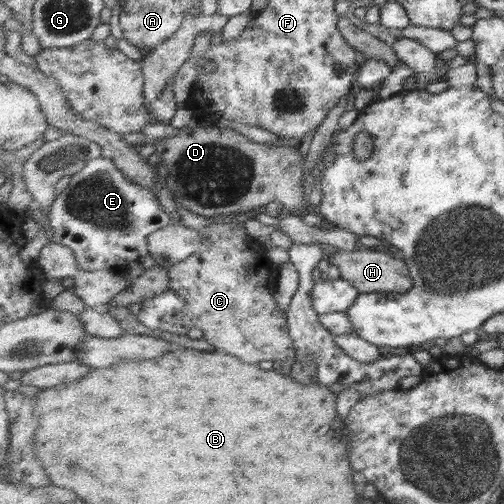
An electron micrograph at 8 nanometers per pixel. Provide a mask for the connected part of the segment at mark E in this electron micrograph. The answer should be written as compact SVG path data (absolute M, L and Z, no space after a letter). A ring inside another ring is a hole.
M103 156L91 159L82 171L72 176L72 181L51 204L49 224L53 228L53 243L67 246L76 256L79 268L89 272L112 270L126 273L143 262L149 254L148 236L171 224L169 214L161 208L157 195L129 180L113 160Z

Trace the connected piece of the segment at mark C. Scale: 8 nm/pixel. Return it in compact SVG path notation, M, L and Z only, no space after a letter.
M243 218L232 223L210 223L208 227L199 230L206 241L194 254L181 263L174 264L169 270L170 290L175 291L188 302L192 312L192 321L195 328L203 332L216 351L235 354L243 362L257 364L263 360L298 360L298 352L294 345L294 338L290 333L290 324L286 312L278 305L275 294L269 284L259 284L257 266L265 264L265 248L261 242L252 239L245 232Z

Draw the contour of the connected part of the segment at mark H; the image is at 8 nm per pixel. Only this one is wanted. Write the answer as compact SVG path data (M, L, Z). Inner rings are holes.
M338 250L333 254L332 264L339 270L339 278L348 281L361 293L406 293L415 286L405 258L383 251Z

